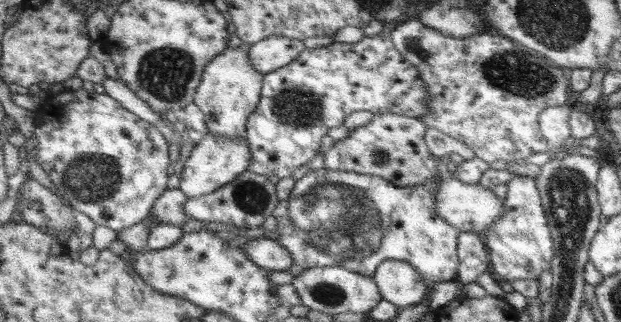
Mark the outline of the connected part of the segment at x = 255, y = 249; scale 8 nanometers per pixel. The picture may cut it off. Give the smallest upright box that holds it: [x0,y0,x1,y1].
[242,237,295,272]

